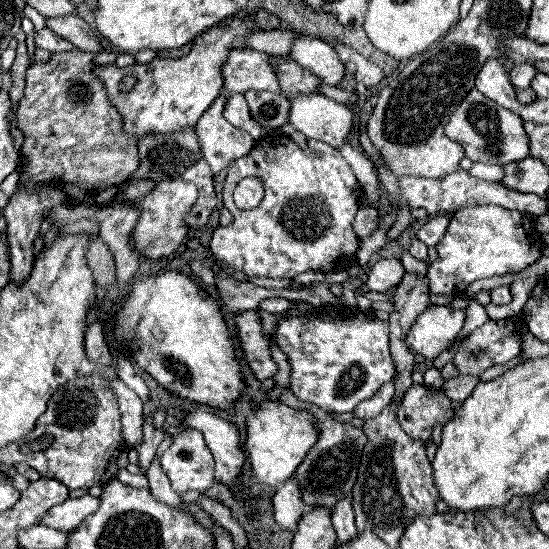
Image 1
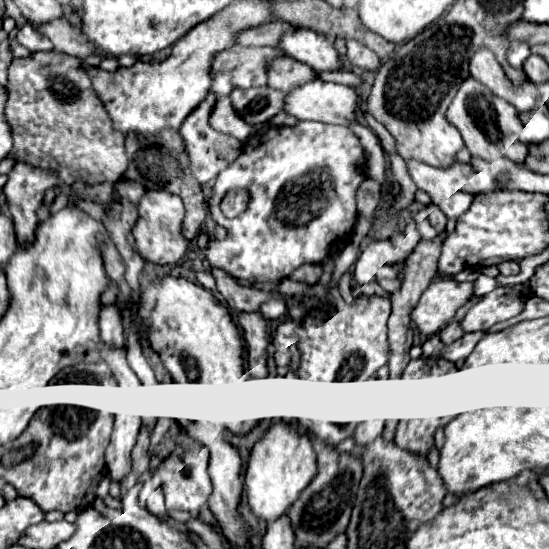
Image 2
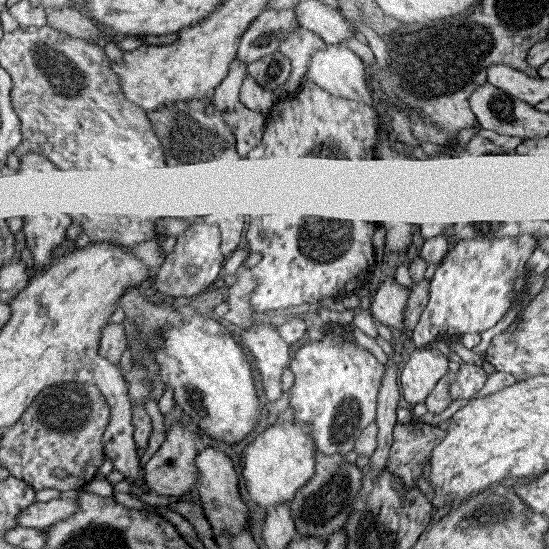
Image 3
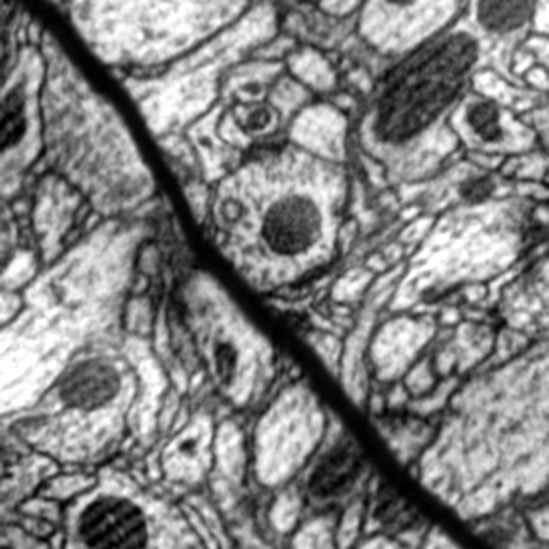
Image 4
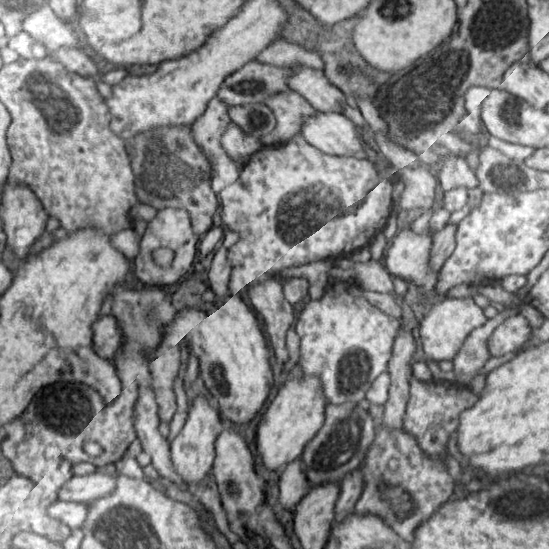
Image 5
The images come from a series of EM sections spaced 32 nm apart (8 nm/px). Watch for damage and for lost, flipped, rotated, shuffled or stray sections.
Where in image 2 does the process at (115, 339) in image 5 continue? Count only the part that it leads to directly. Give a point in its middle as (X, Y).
(111, 320)

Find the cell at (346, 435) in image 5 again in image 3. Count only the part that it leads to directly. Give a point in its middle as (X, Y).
(326, 506)

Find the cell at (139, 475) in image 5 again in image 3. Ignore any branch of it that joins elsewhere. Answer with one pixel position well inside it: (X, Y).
(99, 486)

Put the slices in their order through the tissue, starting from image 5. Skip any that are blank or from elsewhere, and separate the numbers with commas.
5, 3, 4, 2, 1

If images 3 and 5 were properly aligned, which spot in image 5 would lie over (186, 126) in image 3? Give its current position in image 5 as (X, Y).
(157, 158)

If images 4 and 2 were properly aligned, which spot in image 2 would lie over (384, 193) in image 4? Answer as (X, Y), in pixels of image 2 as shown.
(400, 164)

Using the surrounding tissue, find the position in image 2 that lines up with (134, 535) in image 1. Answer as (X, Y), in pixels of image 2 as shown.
(127, 548)

